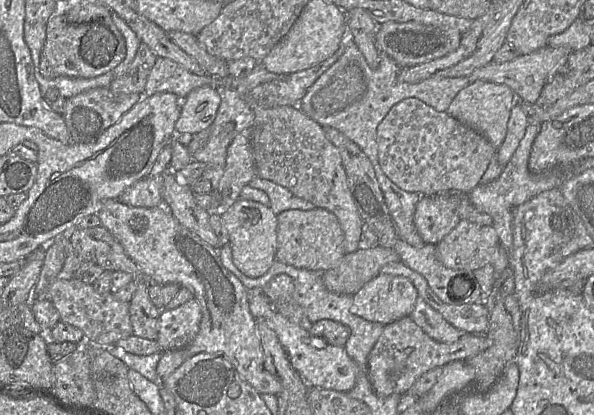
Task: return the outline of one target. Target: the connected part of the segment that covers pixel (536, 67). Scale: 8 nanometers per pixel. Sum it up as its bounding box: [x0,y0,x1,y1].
[469,44,572,104]

